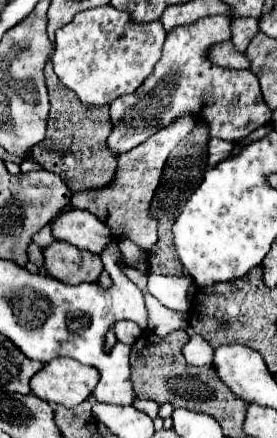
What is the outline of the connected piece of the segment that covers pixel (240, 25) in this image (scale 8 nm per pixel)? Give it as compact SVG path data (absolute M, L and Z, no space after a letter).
M252 17L246 19L232 19L232 43L236 49L246 51L248 43L258 33L258 21Z

